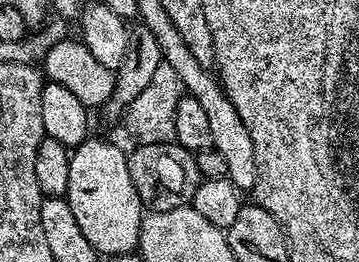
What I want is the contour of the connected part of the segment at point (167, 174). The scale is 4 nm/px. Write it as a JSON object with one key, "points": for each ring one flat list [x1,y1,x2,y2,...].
{"points":[[177,143,135,144,133,148,126,159,128,175,132,175,132,187,136,187,136,195,140,195,143,210,159,213,187,208,194,200,196,187,204,179,198,169,197,156]]}

